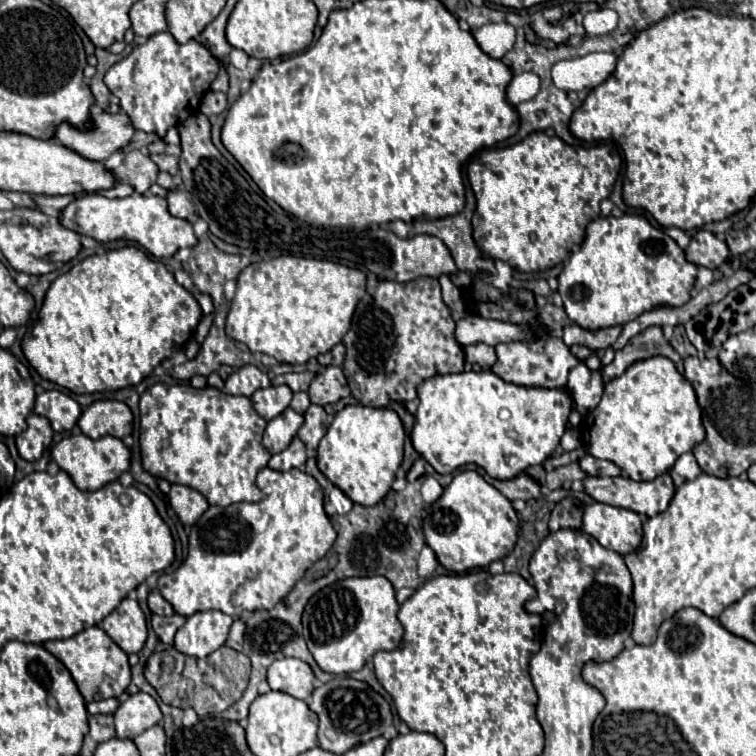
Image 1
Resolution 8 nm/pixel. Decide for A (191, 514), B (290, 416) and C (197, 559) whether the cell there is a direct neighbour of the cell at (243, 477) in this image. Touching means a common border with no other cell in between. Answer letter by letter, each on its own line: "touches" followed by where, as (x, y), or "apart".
A: touches (193, 489)
B: touches (262, 442)
C: touches (245, 502)

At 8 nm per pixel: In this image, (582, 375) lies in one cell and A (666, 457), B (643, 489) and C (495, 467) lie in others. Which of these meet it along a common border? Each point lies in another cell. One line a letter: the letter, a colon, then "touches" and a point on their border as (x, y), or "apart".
A: touches (598, 402)
B: apart
C: touches (571, 397)

